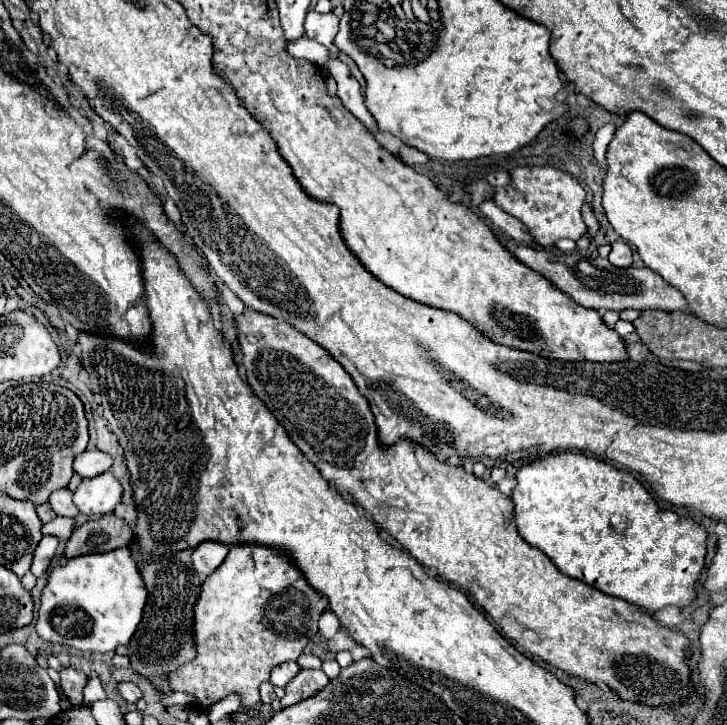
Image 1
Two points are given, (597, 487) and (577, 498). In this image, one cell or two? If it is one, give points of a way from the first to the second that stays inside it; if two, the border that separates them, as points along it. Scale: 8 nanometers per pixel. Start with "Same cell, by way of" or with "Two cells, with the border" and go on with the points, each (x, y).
Same cell, by way of (585, 492)

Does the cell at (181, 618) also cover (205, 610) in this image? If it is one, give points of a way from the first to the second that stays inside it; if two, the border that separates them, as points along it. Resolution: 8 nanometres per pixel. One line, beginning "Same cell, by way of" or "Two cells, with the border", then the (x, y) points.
Two cells, with the border (171, 672), (196, 658), (197, 643), (193, 636), (194, 609), (200, 596), (201, 584), (204, 584), (206, 577)

